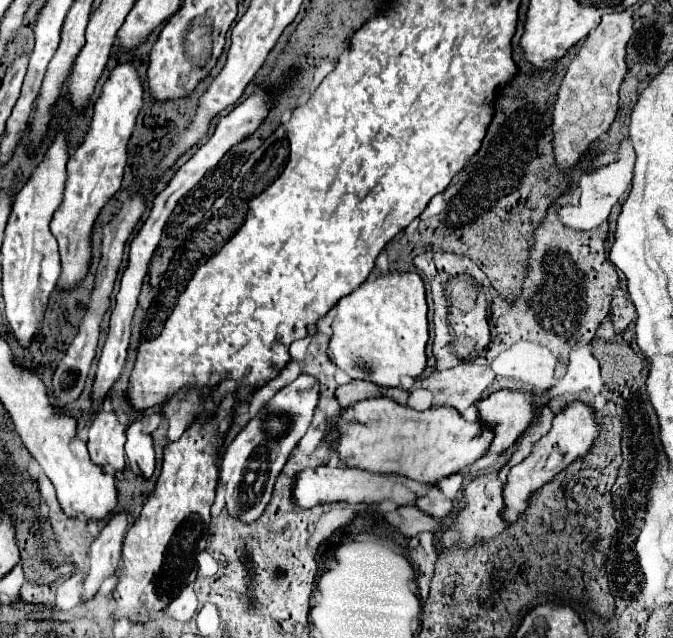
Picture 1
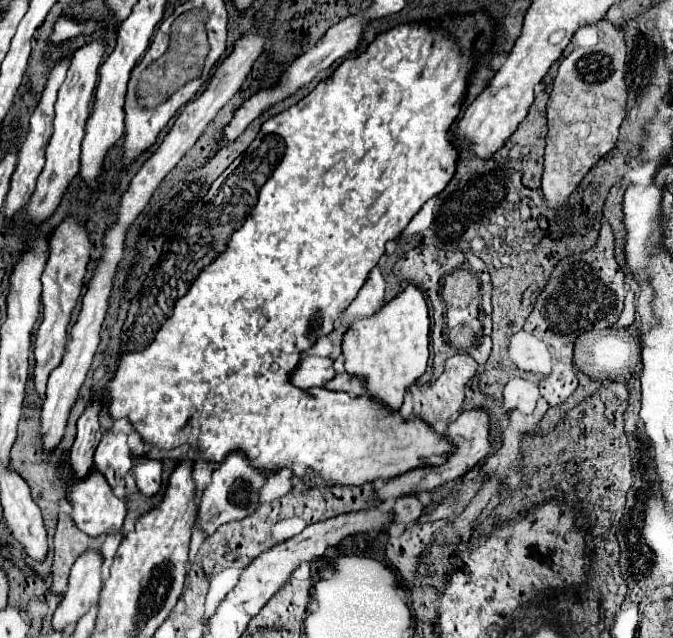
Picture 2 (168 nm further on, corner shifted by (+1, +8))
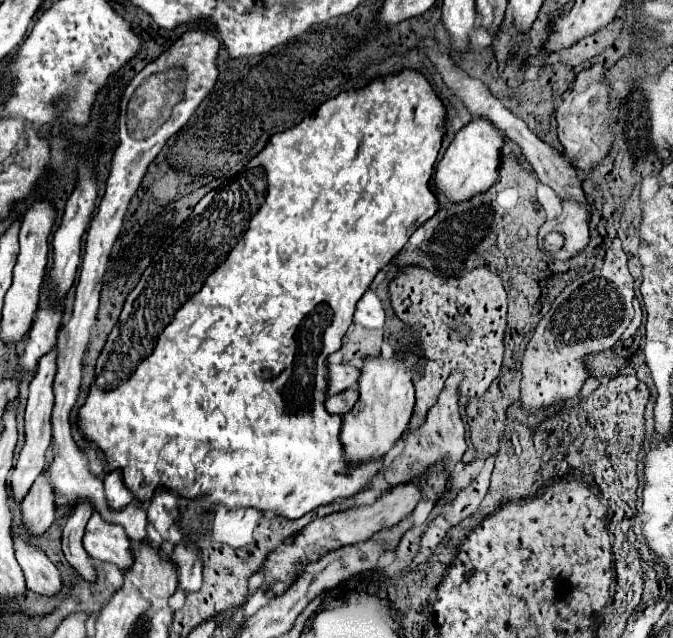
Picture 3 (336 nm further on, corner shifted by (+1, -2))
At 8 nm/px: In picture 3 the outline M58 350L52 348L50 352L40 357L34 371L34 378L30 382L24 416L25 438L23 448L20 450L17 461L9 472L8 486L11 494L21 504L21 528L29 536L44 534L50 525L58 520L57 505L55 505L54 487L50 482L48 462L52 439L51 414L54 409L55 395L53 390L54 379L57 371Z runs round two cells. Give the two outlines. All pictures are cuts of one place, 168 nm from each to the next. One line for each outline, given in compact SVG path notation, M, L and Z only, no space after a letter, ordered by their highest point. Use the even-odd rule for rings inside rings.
M52 348L50 352L40 357L34 371L34 378L30 382L30 393L28 396L24 416L25 438L23 448L20 450L17 461L9 472L8 486L11 487L11 494L17 502L24 499L25 494L34 483L44 467L48 466L50 447L52 439L51 414L54 409L55 395L53 390L54 379L57 371L58 350Z
M48 466L34 479L20 504L23 512L20 526L29 536L44 534L50 525L58 520L54 487L50 482Z

